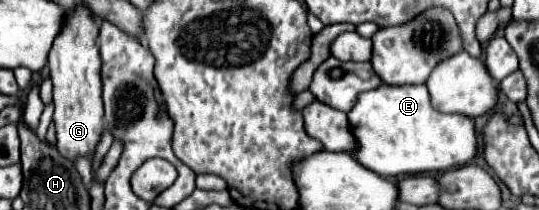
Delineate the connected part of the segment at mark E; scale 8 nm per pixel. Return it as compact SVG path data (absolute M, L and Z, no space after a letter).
M381 84L375 90L363 92L351 112L347 112L353 134L359 142L355 158L369 170L383 178L399 174L421 174L421 172L447 172L469 164L477 154L477 130L473 118L465 114L443 114L433 108L431 94L425 86L387 86Z

